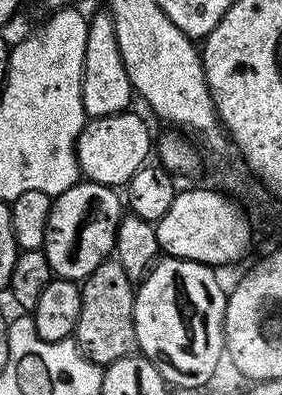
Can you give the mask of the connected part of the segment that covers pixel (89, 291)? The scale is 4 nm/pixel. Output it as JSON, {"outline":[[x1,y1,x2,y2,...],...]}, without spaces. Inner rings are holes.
{"outline":[[108,259,81,282,81,315,73,340,84,357,94,365,106,367,117,363,117,359,132,356,138,350,137,331,133,323,136,286,125,275,125,270,116,259]]}

